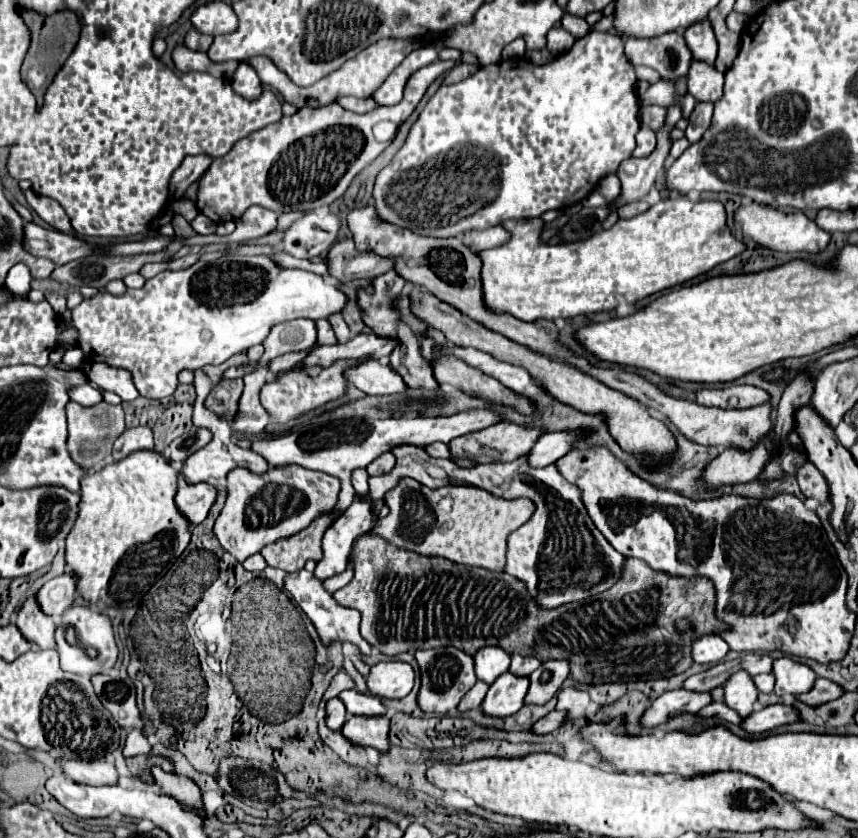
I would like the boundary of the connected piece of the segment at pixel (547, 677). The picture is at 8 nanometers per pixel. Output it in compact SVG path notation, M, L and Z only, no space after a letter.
M564 660L542 662L534 674L530 674L530 690L526 694L526 704L546 704L562 686L570 674L570 664Z

